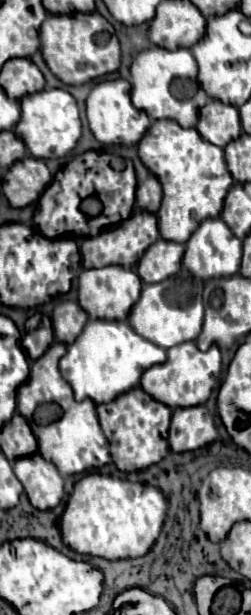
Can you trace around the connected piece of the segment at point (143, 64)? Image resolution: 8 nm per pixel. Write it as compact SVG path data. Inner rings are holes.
M152 47L136 55L130 65L132 73L132 105L140 111L148 111L152 119L172 119L182 127L194 127L198 123L200 107L208 101L206 93L200 89L196 75L198 67L190 49L168 51L162 47Z

